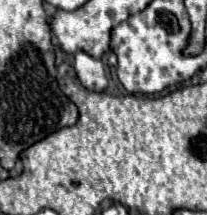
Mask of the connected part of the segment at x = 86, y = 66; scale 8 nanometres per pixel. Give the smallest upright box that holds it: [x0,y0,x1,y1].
[74,52,108,92]

